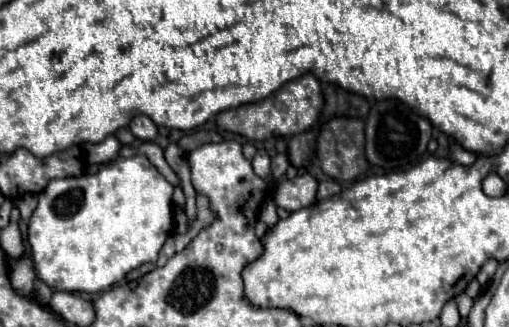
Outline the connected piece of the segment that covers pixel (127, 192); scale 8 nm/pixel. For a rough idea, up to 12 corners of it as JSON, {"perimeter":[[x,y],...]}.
{"perimeter":[[145,155],[51,179],[27,231],[51,291],[99,293],[175,233]]}

